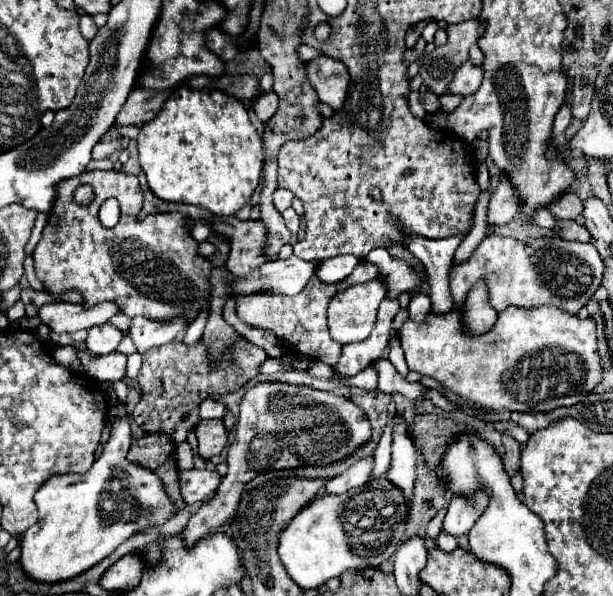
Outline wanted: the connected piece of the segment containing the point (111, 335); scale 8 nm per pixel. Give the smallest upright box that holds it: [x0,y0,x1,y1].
[86,323,122,355]

